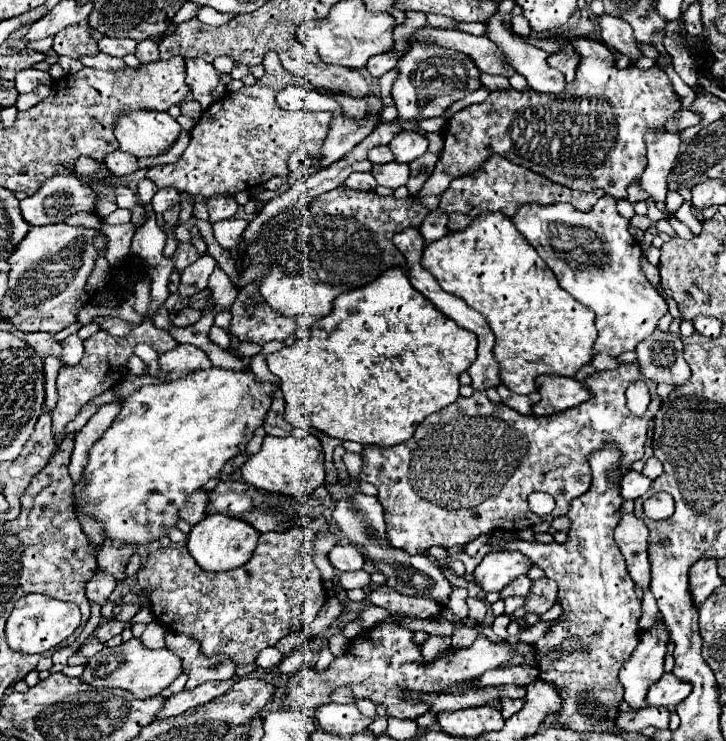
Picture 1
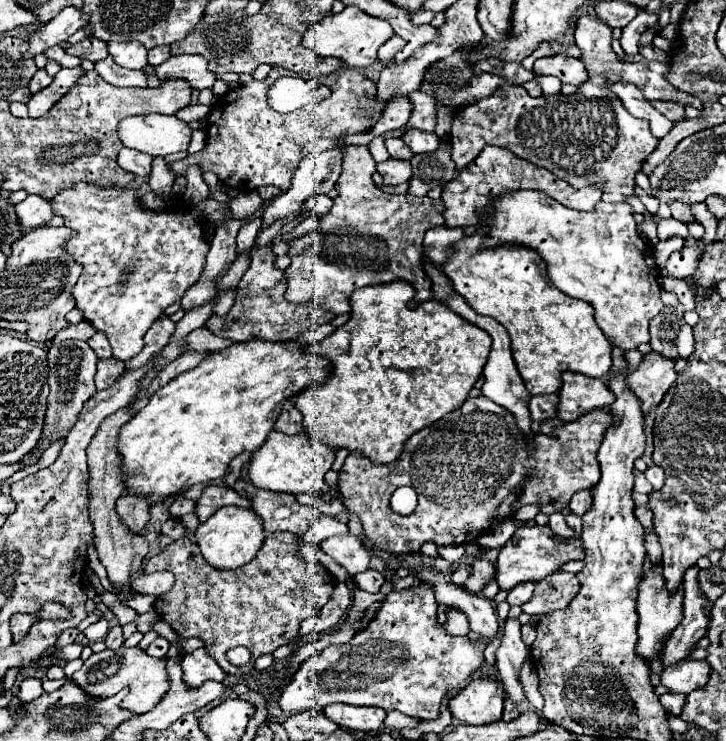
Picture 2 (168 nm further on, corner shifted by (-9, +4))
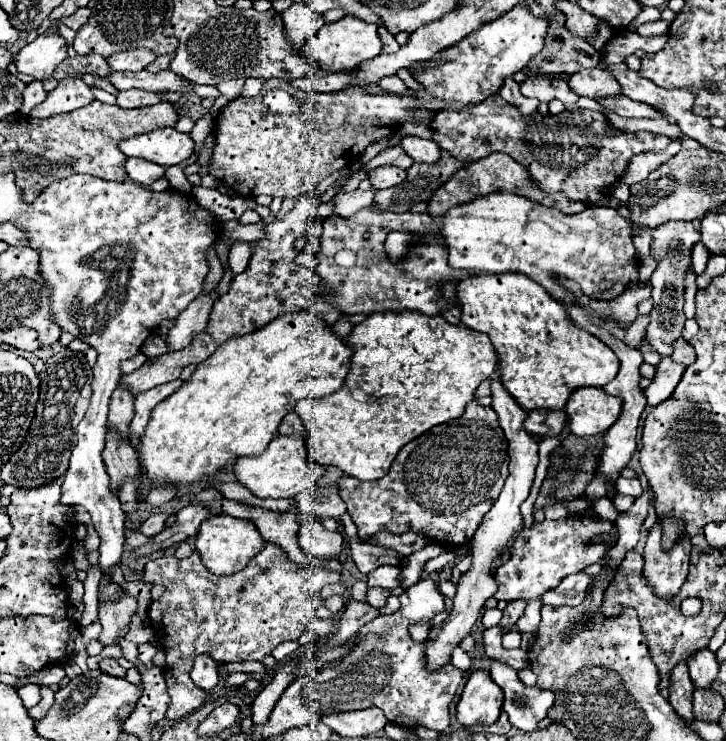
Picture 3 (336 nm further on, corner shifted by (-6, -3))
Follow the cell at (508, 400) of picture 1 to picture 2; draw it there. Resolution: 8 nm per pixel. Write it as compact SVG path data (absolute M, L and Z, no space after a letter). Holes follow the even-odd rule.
M535 395L529 401L529 411L531 411L531 419L533 421L547 421L557 417L557 403L559 403L559 395Z

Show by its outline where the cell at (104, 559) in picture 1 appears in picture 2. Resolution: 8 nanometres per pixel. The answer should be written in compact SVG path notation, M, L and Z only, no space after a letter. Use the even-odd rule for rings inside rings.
M125 493L119 497L119 503L115 503L115 509L121 521L135 533L139 533L149 521L149 503L143 501L143 497L131 497L131 493Z

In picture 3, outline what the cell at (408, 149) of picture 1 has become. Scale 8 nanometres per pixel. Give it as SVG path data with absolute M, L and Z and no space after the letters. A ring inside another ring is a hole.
M406 136L402 140L402 148L406 150L406 154L414 160L414 162L436 162L440 158L440 148L436 142L432 140L424 140L424 138L416 138L416 136Z

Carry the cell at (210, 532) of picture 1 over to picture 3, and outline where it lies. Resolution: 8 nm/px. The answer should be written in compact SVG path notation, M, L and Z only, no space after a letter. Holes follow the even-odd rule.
M216 514L206 518L200 524L200 532L196 536L196 550L202 556L202 564L212 572L212 574L236 574L246 564L258 556L264 548L264 540L260 540L260 532L256 532L256 526L248 520L232 518L228 514Z

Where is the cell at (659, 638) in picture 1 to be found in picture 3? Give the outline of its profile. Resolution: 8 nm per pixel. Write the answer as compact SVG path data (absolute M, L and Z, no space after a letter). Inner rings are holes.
M656 524L650 534L648 534L648 542L644 548L644 580L646 584L650 584L654 588L654 594L658 598L664 600L672 600L688 574L688 566L690 566L690 540L682 540L680 544L676 544L676 548L672 552L664 552L660 546L660 538L662 538L662 530L660 524Z

